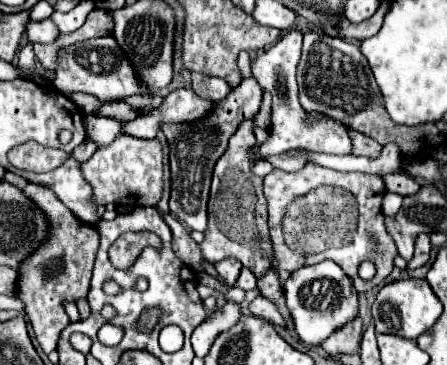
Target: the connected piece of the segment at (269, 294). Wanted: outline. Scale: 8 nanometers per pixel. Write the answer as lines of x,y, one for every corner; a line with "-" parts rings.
274,270
268,272
264,278
258,280
258,288
260,288
262,296
266,296
272,304
276,304
276,308
278,308
278,312
282,314
284,322
290,324
292,320
290,320
290,312
288,312
288,308
286,308
286,300
284,300
284,296
282,296
282,284
280,284
278,274
276,274

